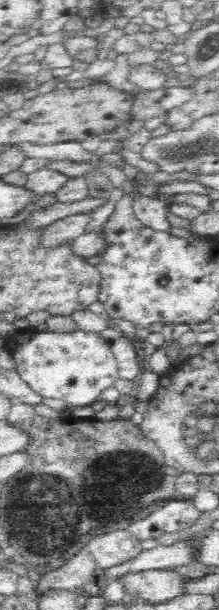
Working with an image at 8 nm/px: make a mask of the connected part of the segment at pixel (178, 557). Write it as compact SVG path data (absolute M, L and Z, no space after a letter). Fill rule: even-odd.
M178 542L172 546L158 546L154 549L143 550L136 558L128 560L116 567L99 570L95 577L100 576L102 582L117 581L128 574L147 572L148 570L174 569L178 566L188 565L190 555L184 547L186 542Z

